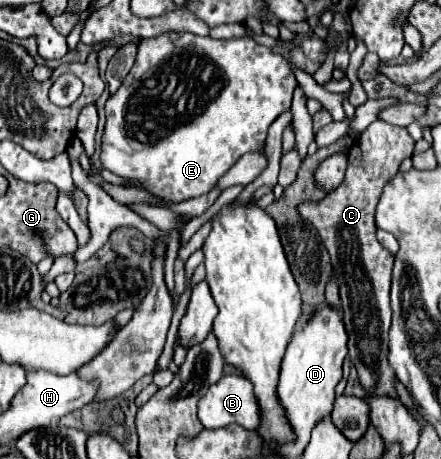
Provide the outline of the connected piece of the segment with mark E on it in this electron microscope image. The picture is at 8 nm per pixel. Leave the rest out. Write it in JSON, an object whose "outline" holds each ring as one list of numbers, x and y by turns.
{"outline":[[167,32,163,36,151,38,151,40,139,40,137,44,137,60,131,68,131,72,127,74,127,78,123,80,121,88,117,90,115,96,111,96,107,100,105,112,107,112,107,122,105,122,105,132,101,138,101,166,121,178,125,178,125,188,139,188,149,192,151,196,159,198,165,204,177,204,177,202,185,202,197,196,207,194,217,182,219,178,243,156,249,152,257,152,259,148,265,146,265,138,267,138,267,128,271,126,271,122,283,114,285,110,291,108,291,96,293,90,297,86,295,74,291,64,279,56,273,54,271,48,257,44,253,38,231,38,231,40,213,40,209,36,195,36,195,34,175,34,175,32]]}

